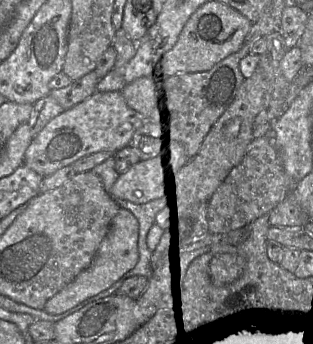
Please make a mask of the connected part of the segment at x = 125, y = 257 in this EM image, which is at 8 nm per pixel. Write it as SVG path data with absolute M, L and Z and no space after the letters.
M119 208L91 264L59 292L53 295L45 303L43 310L49 314L61 314L86 299L108 289L137 264L139 259L138 239L139 222L137 218L129 210Z

